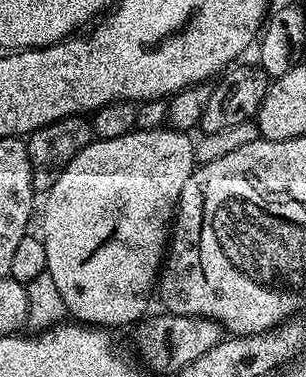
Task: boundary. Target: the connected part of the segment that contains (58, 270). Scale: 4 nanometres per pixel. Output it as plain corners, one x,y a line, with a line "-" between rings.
171,127
156,129
135,128
133,132
120,135
119,138
93,140
88,147
84,147
68,163
66,168
54,180
54,185
45,194
46,206
42,209
42,230
40,236
44,243
44,255
48,255
46,272
52,275
60,295
64,298
64,307
67,314
75,322
95,327
111,327
110,325
130,325
141,322
147,316
150,293
155,292
156,282
160,277
160,266
168,253
168,242
172,237
172,226
176,220
178,200
184,191
184,183
194,174
196,162
194,160
194,141
189,132
178,132

